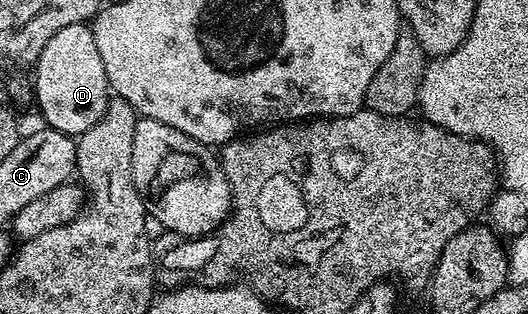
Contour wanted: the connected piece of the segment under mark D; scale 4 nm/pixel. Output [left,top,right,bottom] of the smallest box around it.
[34,24,110,138]

